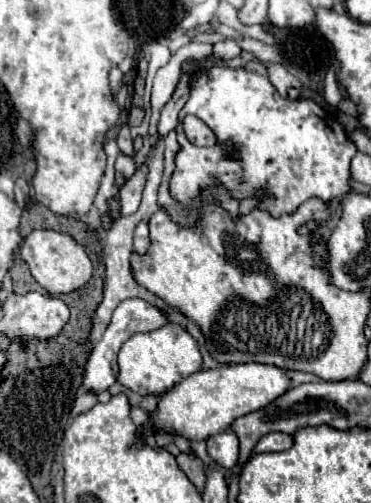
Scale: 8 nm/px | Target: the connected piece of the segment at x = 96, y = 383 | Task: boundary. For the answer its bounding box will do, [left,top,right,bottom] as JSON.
[81,298,167,392]

